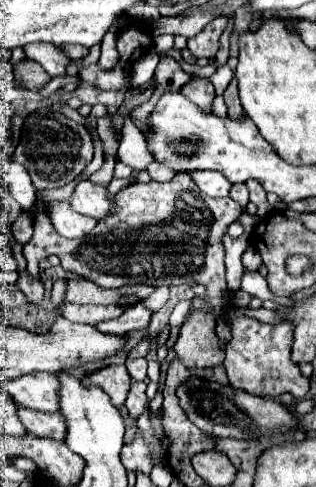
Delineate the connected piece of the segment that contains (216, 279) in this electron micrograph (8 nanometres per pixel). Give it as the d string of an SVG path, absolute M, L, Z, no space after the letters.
M178 173L172 181L168 183L158 183L158 181L148 181L148 183L134 183L116 195L116 205L130 205L130 211L122 211L120 217L116 213L106 217L106 223L98 223L98 229L94 229L90 235L84 239L66 239L56 233L56 229L50 223L50 217L44 209L44 203L36 203L36 221L34 221L34 235L32 239L24 245L24 257L28 261L28 275L34 279L40 279L38 263L46 259L48 255L58 255L60 263L64 269L82 275L96 285L104 287L120 287L120 285L178 285L178 283L188 283L196 281L202 283L206 288L206 311L192 309L192 314L184 321L180 327L180 337L174 345L176 359L184 363L186 367L198 369L198 367L216 367L224 361L224 349L222 341L216 337L214 327L216 327L216 317L226 311L228 303L228 287L226 287L226 275L224 275L224 245L222 245L222 235L226 229L244 213L244 207L236 203L230 197L224 199L212 199L204 195L194 181L190 179L188 173Z

